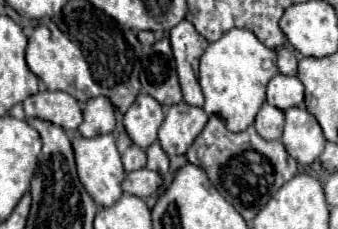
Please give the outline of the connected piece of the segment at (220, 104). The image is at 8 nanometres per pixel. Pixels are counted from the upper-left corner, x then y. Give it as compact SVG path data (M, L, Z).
M232 28L228 30L222 38L218 38L216 42L212 42L206 52L202 54L200 58L200 76L198 76L198 82L202 86L202 92L204 92L204 112L206 114L216 114L218 118L224 120L226 128L230 128L232 132L242 132L246 130L248 126L254 124L254 118L260 110L260 106L264 104L266 96L264 96L264 90L266 90L266 84L270 80L270 76L276 76L278 74L278 68L276 68L276 50L272 48L266 48L254 32L250 30L244 30L244 28Z

